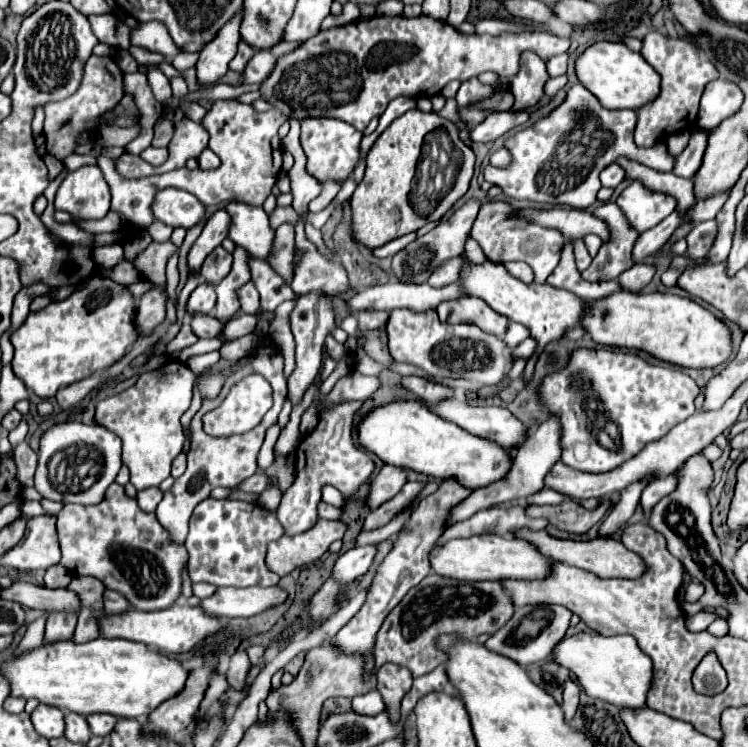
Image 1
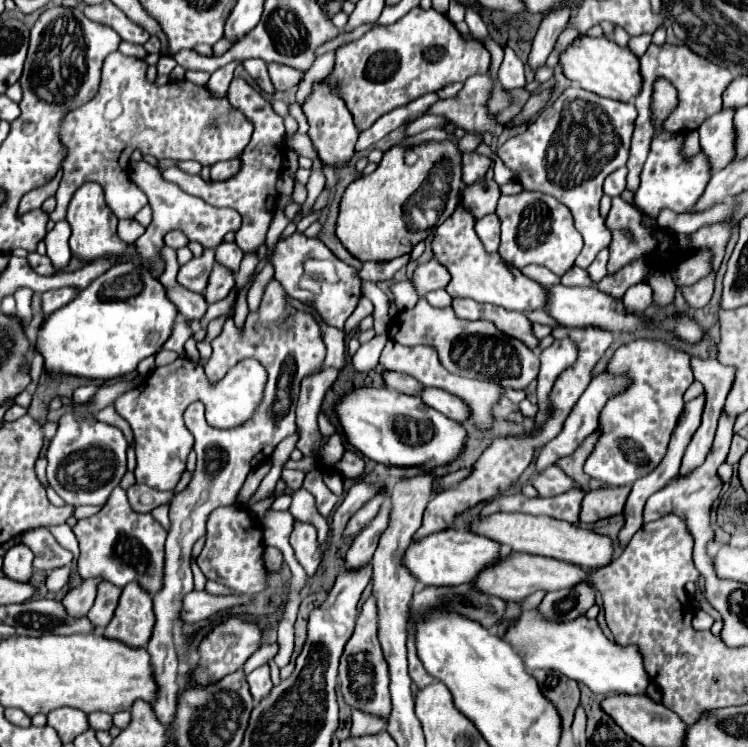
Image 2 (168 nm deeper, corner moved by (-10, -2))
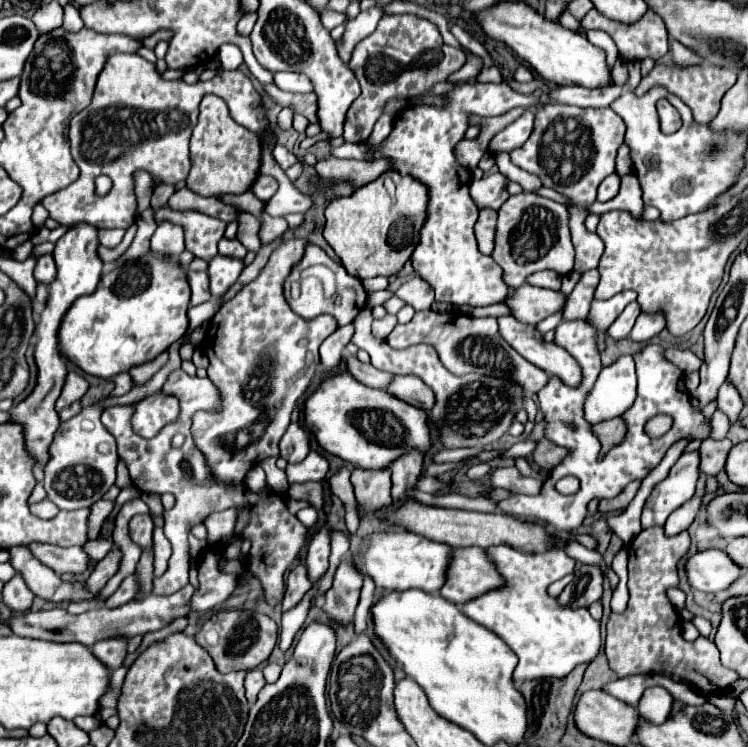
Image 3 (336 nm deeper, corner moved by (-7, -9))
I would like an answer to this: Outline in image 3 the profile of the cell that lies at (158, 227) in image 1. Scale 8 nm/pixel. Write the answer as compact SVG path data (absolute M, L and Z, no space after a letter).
M161 223L151 237L151 251L177 259L185 251L183 229L173 223Z

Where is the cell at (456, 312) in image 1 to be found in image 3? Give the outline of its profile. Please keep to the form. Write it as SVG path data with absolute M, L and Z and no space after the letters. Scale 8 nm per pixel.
M499 317L497 321L501 337L527 361L549 375L559 377L569 387L577 387L581 383L581 369L575 359L555 343L545 343L533 325L525 325L515 317Z

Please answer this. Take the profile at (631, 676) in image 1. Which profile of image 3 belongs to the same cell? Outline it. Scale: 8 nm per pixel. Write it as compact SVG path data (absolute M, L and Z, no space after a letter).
M489 547L487 551L507 585L465 603L463 613L501 637L517 655L519 663L513 673L515 683L519 685L539 677L563 679L577 665L593 663L601 647L599 621L595 621L587 609L573 611L569 607L559 607L555 597L547 595L547 585L569 575L575 561L561 549L547 553L519 553L509 547Z

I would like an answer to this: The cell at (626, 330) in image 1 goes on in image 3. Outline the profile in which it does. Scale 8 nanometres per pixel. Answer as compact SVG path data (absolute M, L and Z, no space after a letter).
M523 283L521 287L513 289L505 303L511 307L515 319L527 325L537 325L545 317L563 311L567 305L567 295Z

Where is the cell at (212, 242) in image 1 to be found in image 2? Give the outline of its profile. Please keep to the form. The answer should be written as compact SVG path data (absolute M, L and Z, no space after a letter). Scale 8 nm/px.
M204 250L200 258L192 258L188 264L180 268L178 280L184 288L204 294L212 266L214 266L214 250Z

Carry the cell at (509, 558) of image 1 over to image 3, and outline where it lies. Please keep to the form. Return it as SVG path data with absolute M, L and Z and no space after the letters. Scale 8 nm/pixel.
M375 533L371 535L369 549L361 559L353 557L355 567L361 573L373 577L377 589L383 591L407 591L421 589L425 593L437 595L445 585L445 567L449 567L449 559L453 557L453 547L445 547L445 543L433 543L421 535L413 533Z

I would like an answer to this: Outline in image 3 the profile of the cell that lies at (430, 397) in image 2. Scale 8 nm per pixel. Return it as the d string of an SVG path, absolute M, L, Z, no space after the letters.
M395 375L393 383L387 389L391 395L403 399L405 403L431 411L433 403L435 403L435 395L433 391L415 375Z

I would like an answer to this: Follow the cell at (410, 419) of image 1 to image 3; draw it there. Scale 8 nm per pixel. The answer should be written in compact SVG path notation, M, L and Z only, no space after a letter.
M347 371L325 379L307 399L305 423L327 453L337 455L359 469L389 469L399 455L405 455L411 449L421 453L429 453L431 449L431 431L425 411L389 395L387 391L357 383Z

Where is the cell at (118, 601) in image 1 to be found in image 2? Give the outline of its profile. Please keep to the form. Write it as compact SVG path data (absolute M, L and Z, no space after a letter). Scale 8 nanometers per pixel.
M138 582L124 586L114 618L104 628L104 636L118 640L130 648L148 644L154 628L152 596Z

